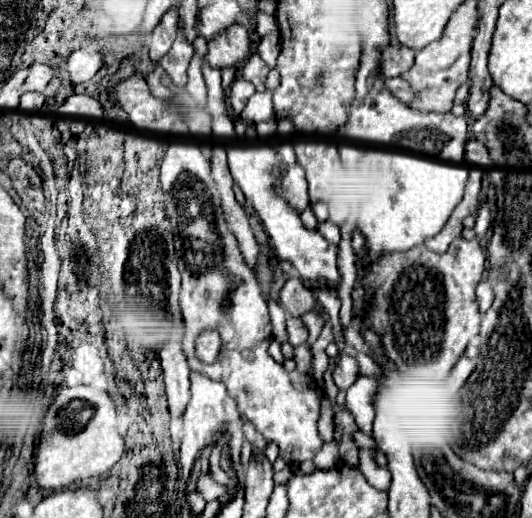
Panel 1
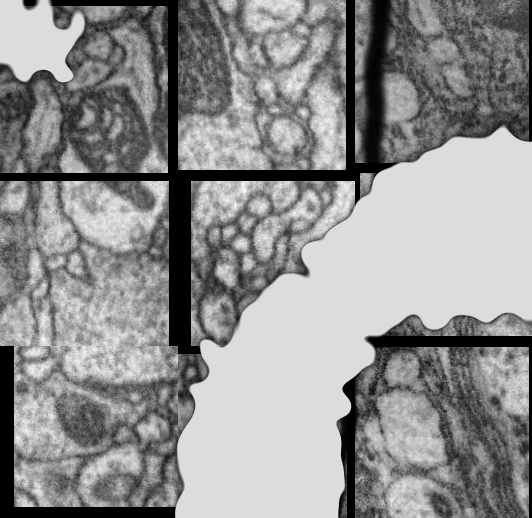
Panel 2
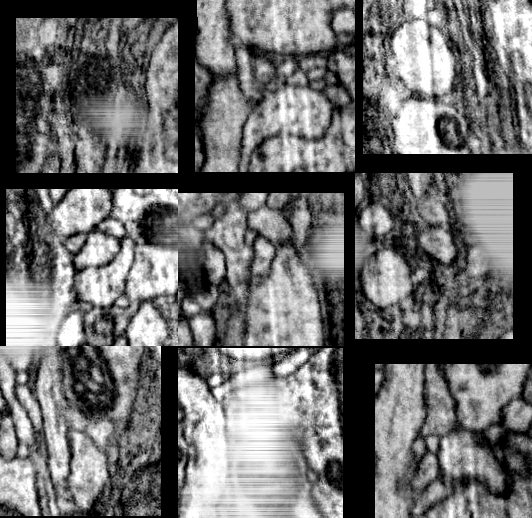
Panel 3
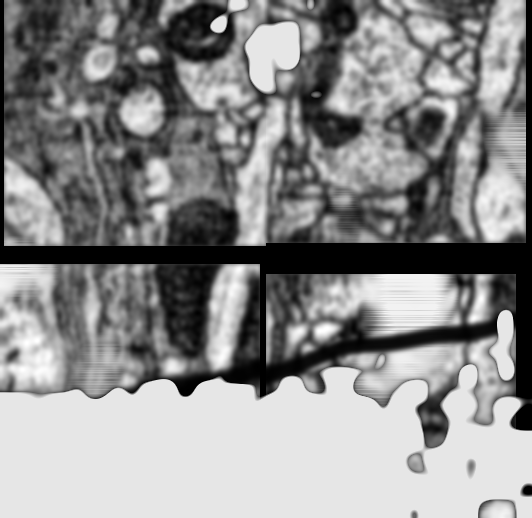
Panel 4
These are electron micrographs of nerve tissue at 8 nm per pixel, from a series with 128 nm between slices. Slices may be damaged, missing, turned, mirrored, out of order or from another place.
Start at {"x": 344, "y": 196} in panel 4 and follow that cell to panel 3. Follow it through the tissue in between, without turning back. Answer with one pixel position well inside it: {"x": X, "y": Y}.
{"x": 188, "y": 236}

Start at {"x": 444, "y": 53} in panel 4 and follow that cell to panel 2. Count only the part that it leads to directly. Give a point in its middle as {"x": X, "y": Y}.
{"x": 99, "y": 47}

